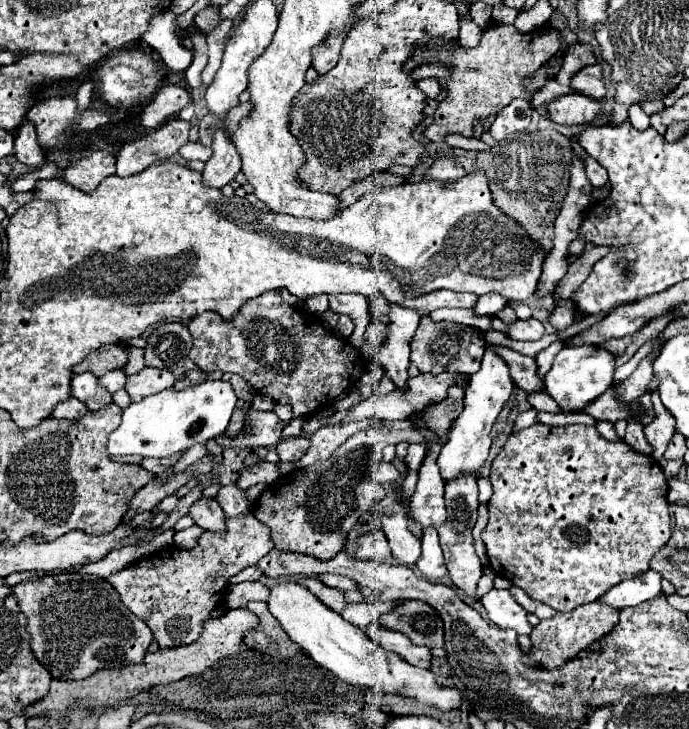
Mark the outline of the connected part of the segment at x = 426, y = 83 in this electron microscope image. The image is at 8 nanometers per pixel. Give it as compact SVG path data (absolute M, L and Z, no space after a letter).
M425 78L419 82L419 88L425 92L427 98L437 98L441 94L441 84L437 78Z

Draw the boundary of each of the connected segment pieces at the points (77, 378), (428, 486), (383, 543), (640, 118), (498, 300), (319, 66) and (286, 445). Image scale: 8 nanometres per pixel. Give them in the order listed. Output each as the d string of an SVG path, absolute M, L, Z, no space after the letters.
M75 374L71 380L71 392L79 398L87 410L101 410L113 404L113 394L99 384L99 378L93 374Z
M421 412L411 414L407 420L421 432L421 436L425 438L425 446L427 446L427 456L419 468L419 480L417 480L417 488L415 494L411 496L411 520L419 522L423 528L433 526L439 528L445 522L447 510L445 510L445 502L443 502L443 478L437 466L437 456L443 448L439 436L427 428L421 420Z
M373 530L373 532L365 534L365 536L359 536L357 558L377 560L377 562L385 562L387 558L391 558L391 548L387 544L385 532L383 530Z
M633 106L633 108L629 108L629 122L633 124L633 128L637 128L637 130L647 130L649 126L651 126L651 122L649 122L649 116L641 110L641 106Z
M487 294L485 298L477 298L477 304L473 306L473 312L477 316L493 316L495 312L499 312L501 308L505 308L507 300L503 296L497 294Z
M333 36L333 40L325 40L325 44L317 48L317 52L313 52L313 68L319 74L327 74L337 64L341 44L343 44L341 36Z
M299 436L293 440L281 440L281 444L277 444L275 450L277 450L281 462L297 462L307 452L307 448L309 448L309 438Z

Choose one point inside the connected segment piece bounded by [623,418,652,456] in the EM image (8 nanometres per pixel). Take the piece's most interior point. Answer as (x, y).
(634, 436)

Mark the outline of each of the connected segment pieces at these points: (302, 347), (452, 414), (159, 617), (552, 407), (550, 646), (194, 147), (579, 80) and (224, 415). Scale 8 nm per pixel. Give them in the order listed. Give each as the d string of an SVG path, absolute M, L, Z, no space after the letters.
M265 292L265 294L261 294L261 296L253 298L253 300L249 300L249 302L245 304L245 308L241 308L241 312L239 312L231 322L221 320L221 316L217 316L215 312L199 314L199 316L195 316L193 322L189 322L189 332L191 332L191 336L193 336L193 348L191 348L191 354L189 354L189 356L195 360L195 364L197 364L203 372L215 372L215 370L221 370L221 372L233 372L233 374L239 374L241 378L245 378L245 380L257 390L257 394L261 394L261 396L269 396L269 398L273 398L273 400L279 402L279 404L289 404L289 406L293 408L293 416L299 416L299 418L303 418L303 416L307 416L307 414L315 414L315 412L319 412L319 410L331 406L331 404L339 398L339 394L345 392L345 390L349 390L349 388L353 388L353 386L359 382L361 374L363 374L363 370L359 368L359 350L353 348L353 346L349 344L347 338L341 340L341 338L333 336L333 332L331 332L327 326L323 328L321 322L309 322L305 314L297 314L295 308L291 308L291 306L283 306L283 298L281 298L279 292Z
M453 388L453 392L449 392L449 400L445 404L437 404L437 408L427 408L425 410L425 420L429 420L429 424L433 424L437 434L445 434L449 430L449 426L453 424L453 420L461 414L463 408L463 390L461 388Z
M245 512L227 520L225 534L203 532L197 548L163 548L112 574L107 581L117 590L121 602L151 628L159 648L187 646L199 640L211 610L223 604L231 576L257 564L271 550L273 542L265 524Z
M533 392L529 394L529 404L535 408L535 410L547 410L547 412L559 412L559 406L557 402L547 394L547 392Z
M513 585L509 590L527 612L533 613L543 620L539 626L533 628L533 632L529 636L531 638L531 650L529 650L527 658L523 658L523 662L531 668L545 668L545 670L561 668L565 662L575 658L581 650L589 648L595 640L605 636L619 622L619 610L605 604L605 602L585 604L581 608L575 608L573 612L563 614L563 612L557 612L546 604L533 600L517 586Z
M189 142L189 144L181 146L179 154L185 160L201 160L201 162L207 162L211 158L211 148L205 148L201 142L197 142L197 144Z
M585 68L585 72L577 72L577 76L571 80L571 86L593 98L605 98L607 94L601 68Z
M207 380L199 386L175 390L173 387L147 396L141 402L133 402L123 410L123 420L117 430L109 434L109 454L137 454L149 458L165 458L181 452L193 444L203 444L219 436L235 410L237 396L229 382Z

